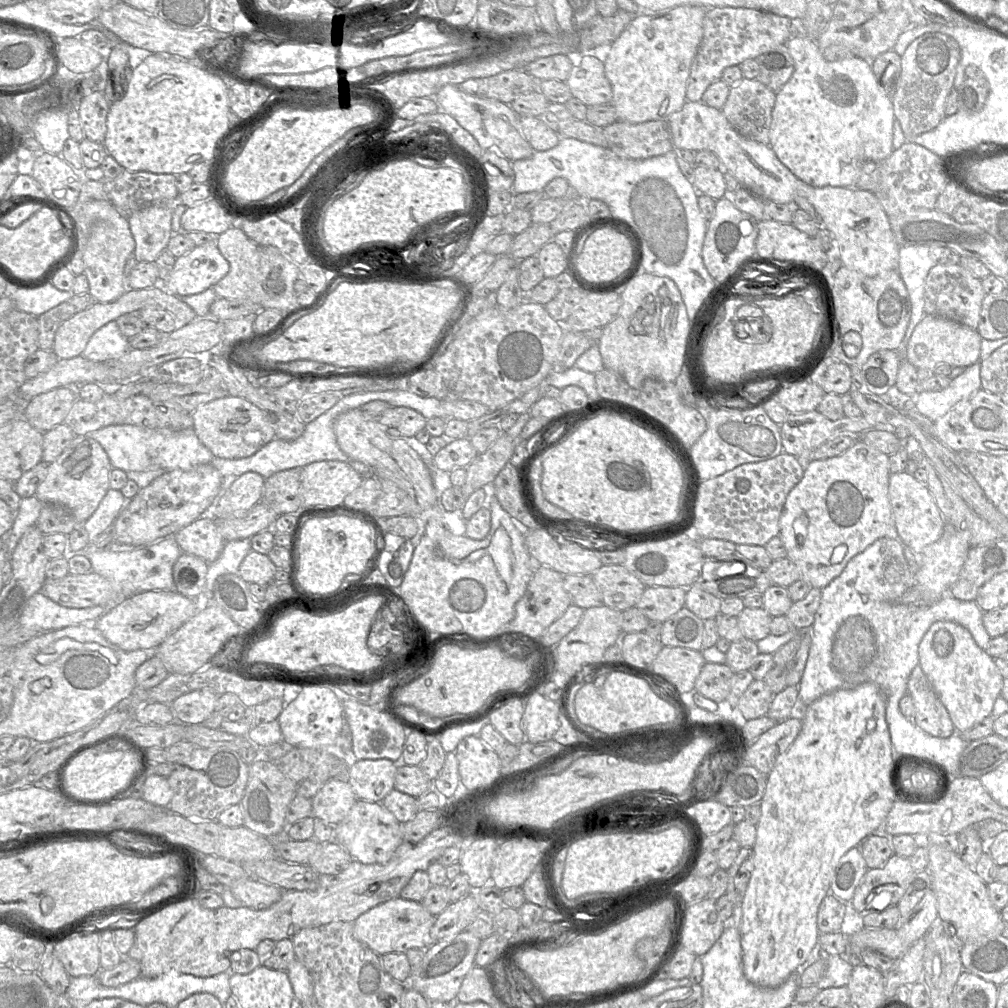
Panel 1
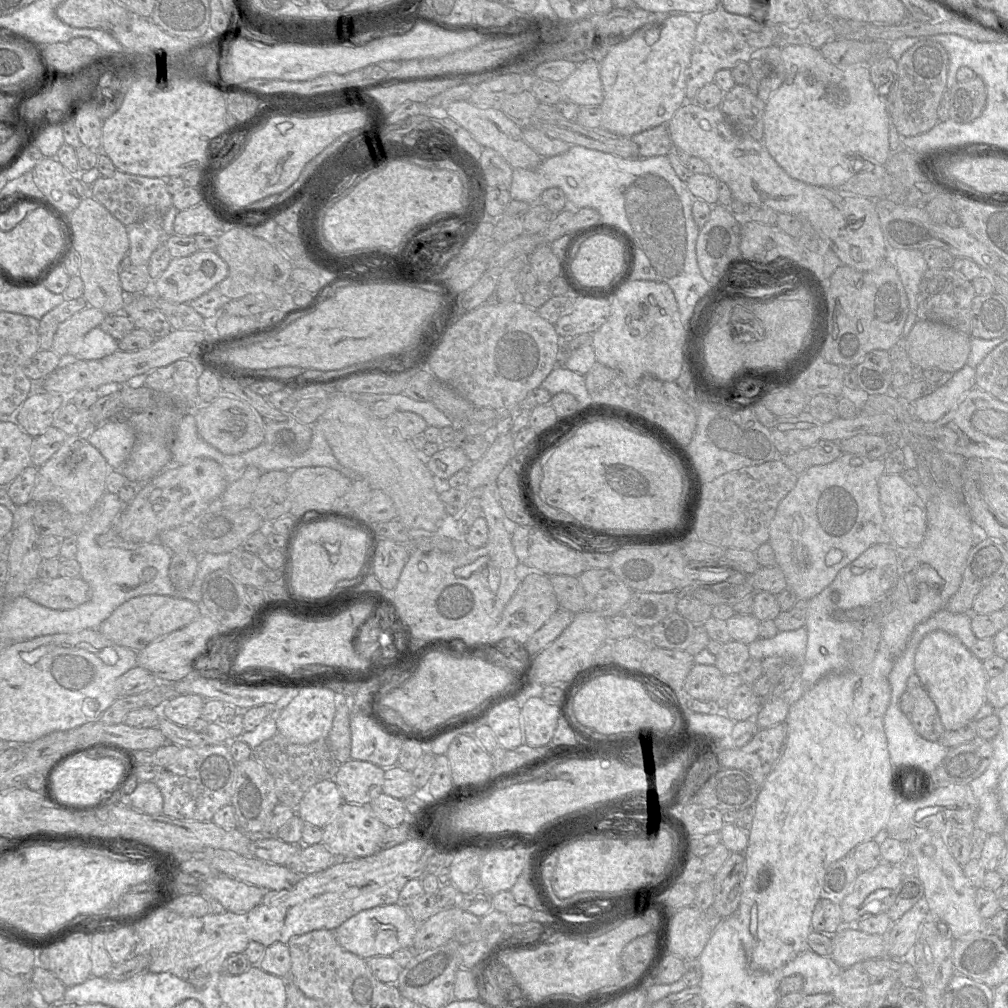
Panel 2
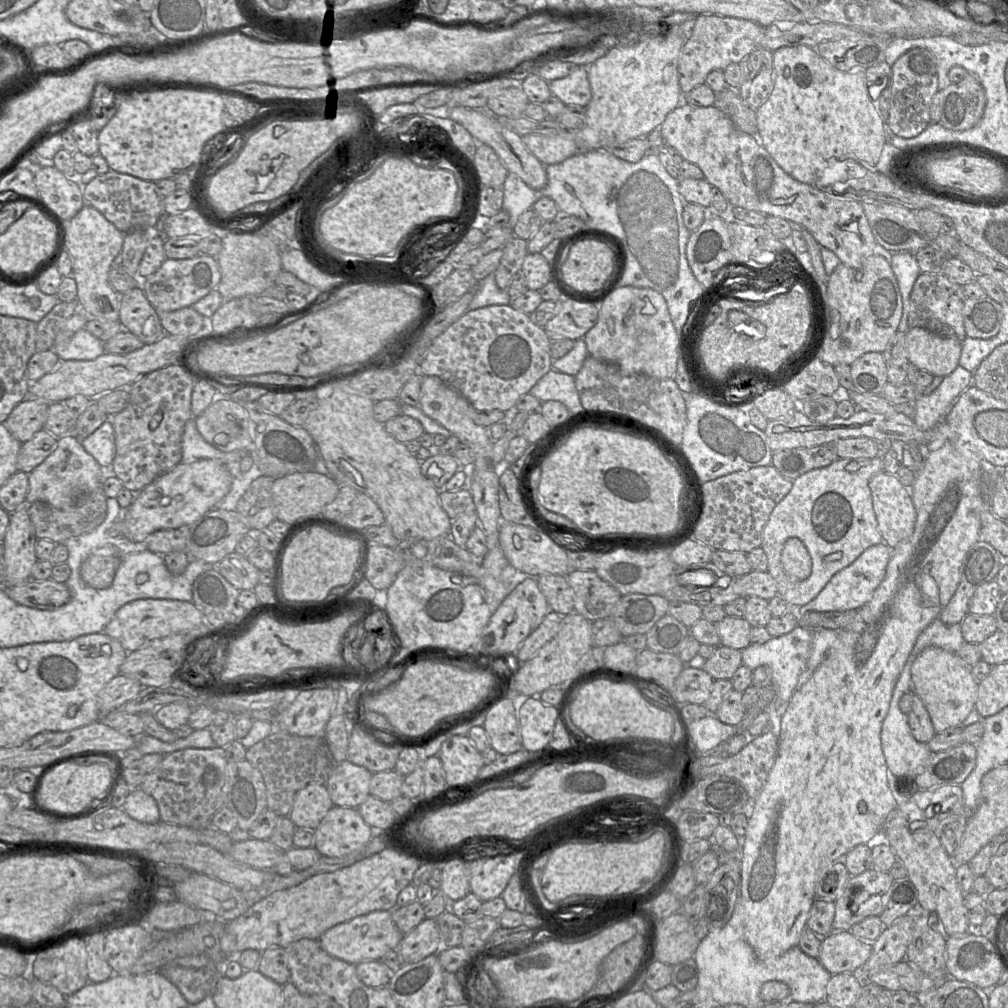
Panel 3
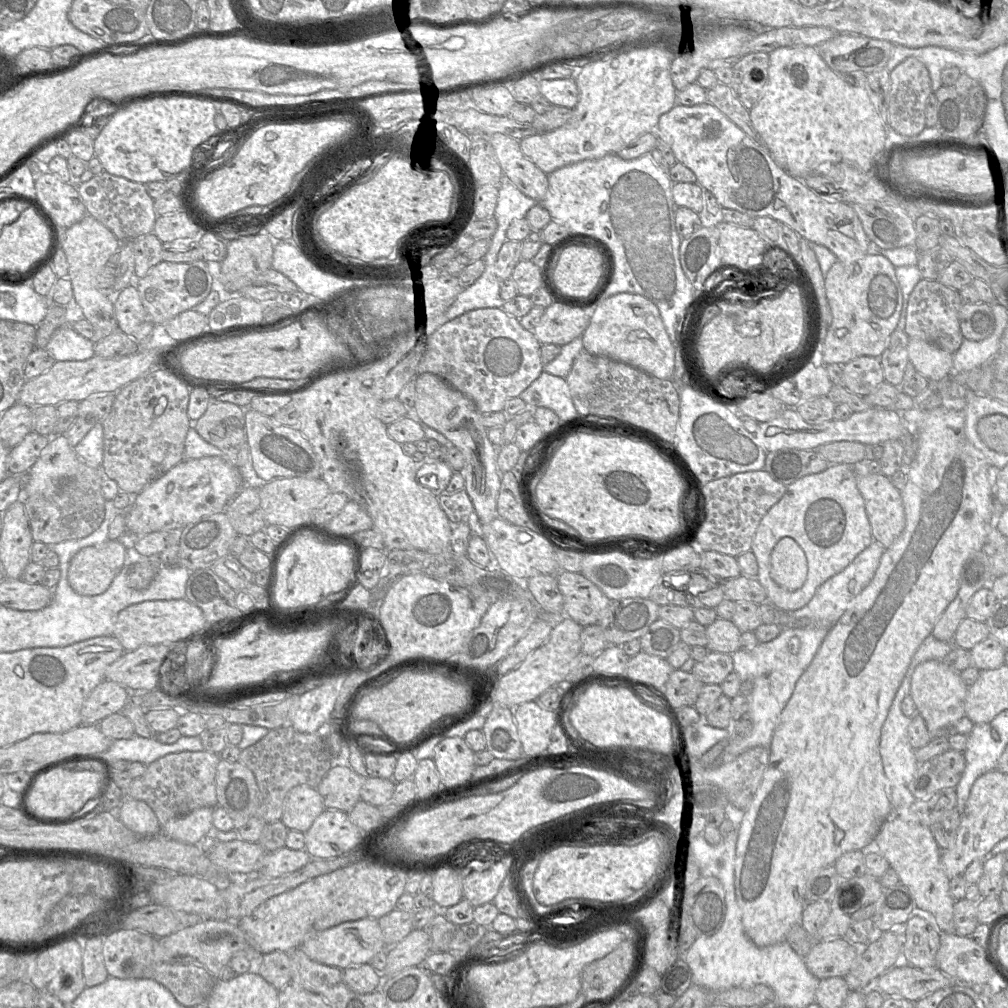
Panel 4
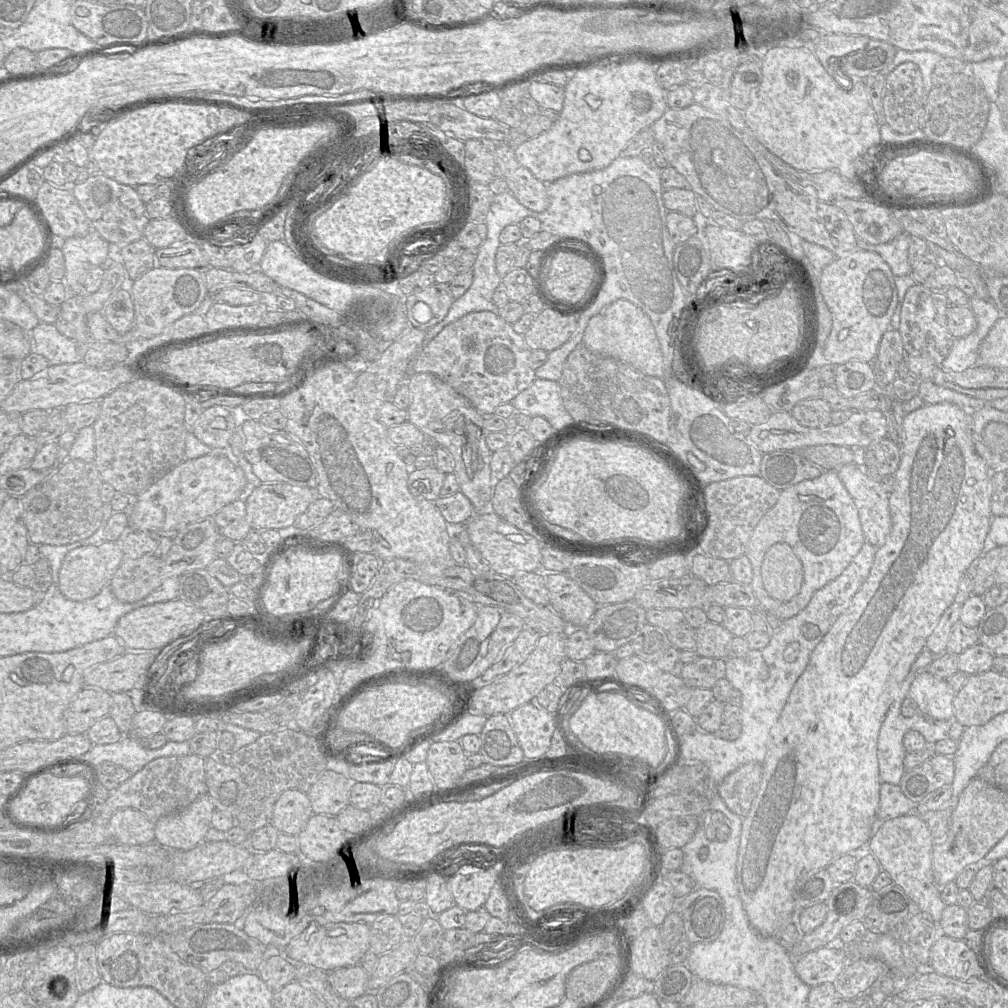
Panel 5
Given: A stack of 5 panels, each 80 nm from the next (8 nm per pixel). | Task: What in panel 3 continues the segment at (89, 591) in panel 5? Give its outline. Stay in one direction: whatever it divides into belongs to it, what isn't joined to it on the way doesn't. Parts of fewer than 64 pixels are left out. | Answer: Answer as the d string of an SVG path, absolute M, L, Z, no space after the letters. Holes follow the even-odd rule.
M90 555L80 566L82 581L94 589L107 589L111 586L120 565L117 555Z

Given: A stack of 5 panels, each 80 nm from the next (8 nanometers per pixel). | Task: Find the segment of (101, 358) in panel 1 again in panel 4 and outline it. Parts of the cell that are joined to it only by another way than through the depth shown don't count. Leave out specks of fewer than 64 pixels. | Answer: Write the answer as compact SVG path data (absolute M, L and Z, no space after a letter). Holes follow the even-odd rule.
M70 325L58 328L45 350L56 361L85 361L95 355L95 343L78 334Z

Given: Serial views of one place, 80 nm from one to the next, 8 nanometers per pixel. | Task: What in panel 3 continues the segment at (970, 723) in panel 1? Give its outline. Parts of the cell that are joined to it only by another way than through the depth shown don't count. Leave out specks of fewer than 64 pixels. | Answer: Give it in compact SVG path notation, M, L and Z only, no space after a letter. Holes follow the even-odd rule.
M926 647L916 657L911 669L911 691L917 694L927 709L936 734L962 725L967 716L975 710L978 683L971 667L956 653L939 647Z

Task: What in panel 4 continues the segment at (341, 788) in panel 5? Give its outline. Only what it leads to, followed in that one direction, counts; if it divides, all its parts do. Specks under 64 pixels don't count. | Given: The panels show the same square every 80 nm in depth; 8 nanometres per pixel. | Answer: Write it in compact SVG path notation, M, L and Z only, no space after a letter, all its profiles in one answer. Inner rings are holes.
M334 766L316 787L326 809L348 812L360 800L360 790L365 778L349 766Z

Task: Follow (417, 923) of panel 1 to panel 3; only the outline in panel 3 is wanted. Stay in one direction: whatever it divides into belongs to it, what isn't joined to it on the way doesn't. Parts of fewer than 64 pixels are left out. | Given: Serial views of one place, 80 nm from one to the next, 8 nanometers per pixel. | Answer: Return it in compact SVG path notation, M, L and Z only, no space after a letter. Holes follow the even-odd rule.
M377 910L335 925L324 932L318 941L329 955L356 965L365 961L380 960L388 951L398 947L403 936L393 922L392 911Z

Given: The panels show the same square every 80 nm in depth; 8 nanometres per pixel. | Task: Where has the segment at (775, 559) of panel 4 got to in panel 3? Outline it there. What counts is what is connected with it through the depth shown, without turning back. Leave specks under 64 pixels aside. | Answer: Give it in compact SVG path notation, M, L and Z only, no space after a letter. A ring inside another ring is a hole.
M788 538L781 553L781 565L796 581L806 579L812 571L812 559L805 544L798 538Z

